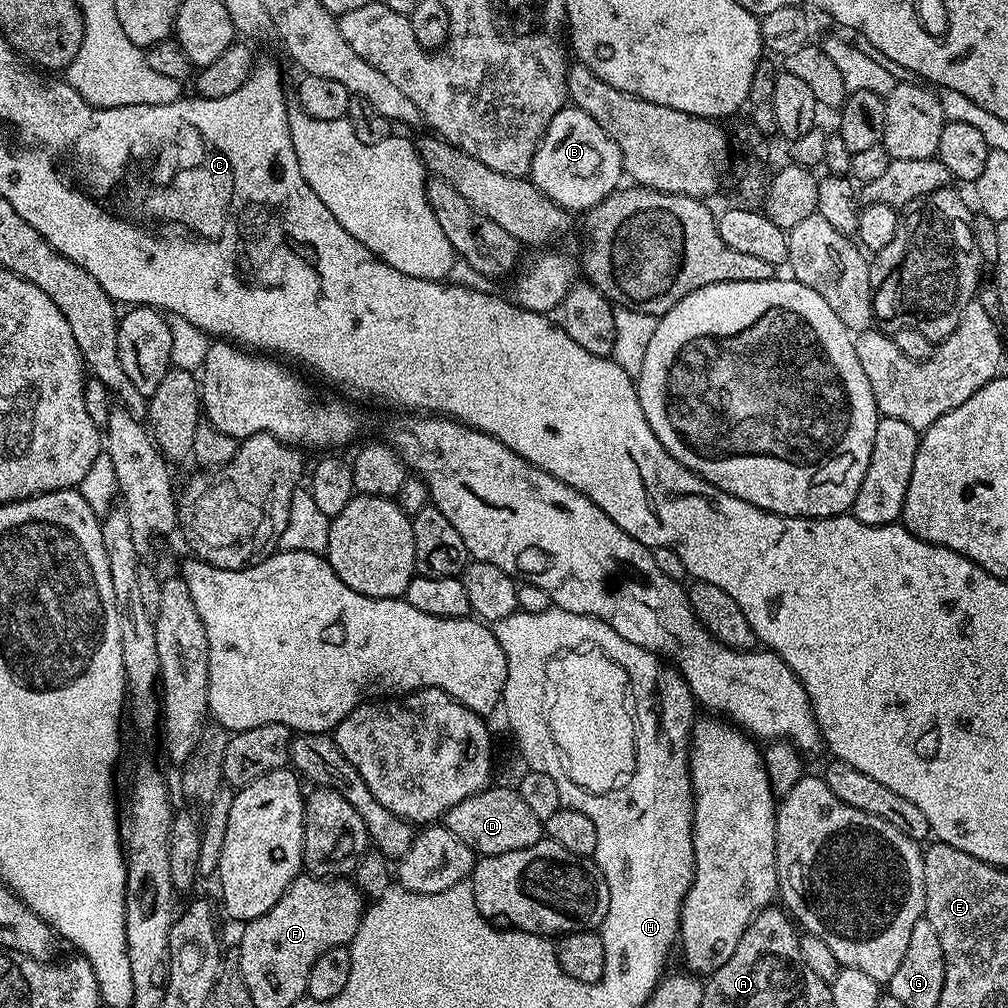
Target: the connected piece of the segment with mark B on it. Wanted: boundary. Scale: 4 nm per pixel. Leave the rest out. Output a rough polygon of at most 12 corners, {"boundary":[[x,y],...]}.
{"boundary":[[581,108],[550,118],[530,179],[575,214],[621,187],[622,154]]}

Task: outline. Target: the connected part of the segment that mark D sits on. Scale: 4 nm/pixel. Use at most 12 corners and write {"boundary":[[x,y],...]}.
{"boundary":[[489,786],[443,827],[477,857],[534,846],[542,822],[519,791]]}

